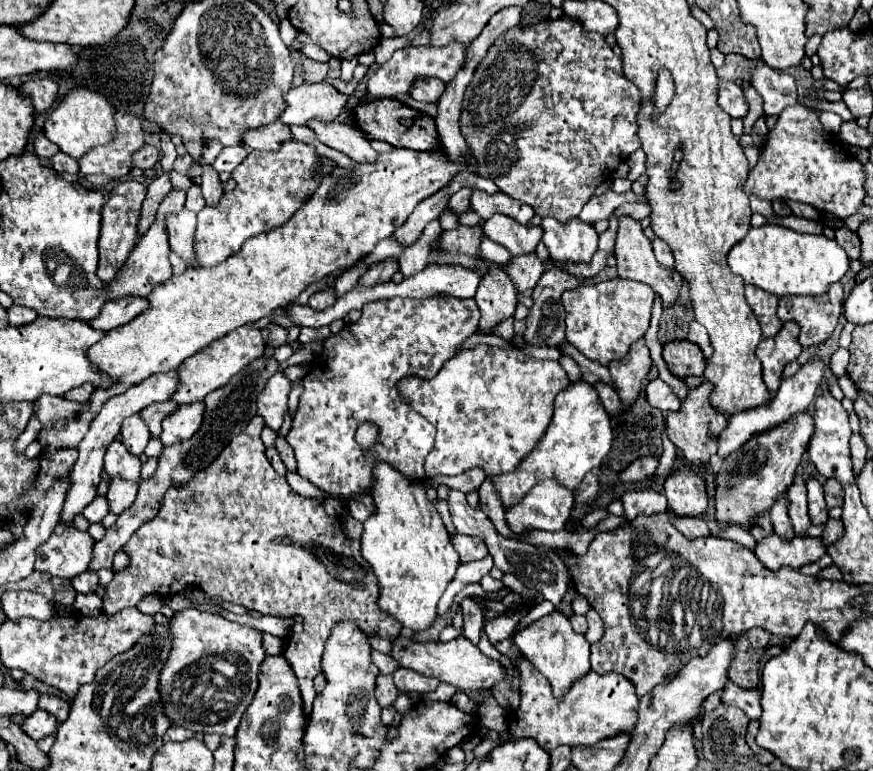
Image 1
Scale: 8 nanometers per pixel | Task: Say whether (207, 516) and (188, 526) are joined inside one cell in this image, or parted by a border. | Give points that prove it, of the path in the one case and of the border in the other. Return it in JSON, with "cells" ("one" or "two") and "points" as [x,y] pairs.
{"cells":"one","points":[[186,524]]}

